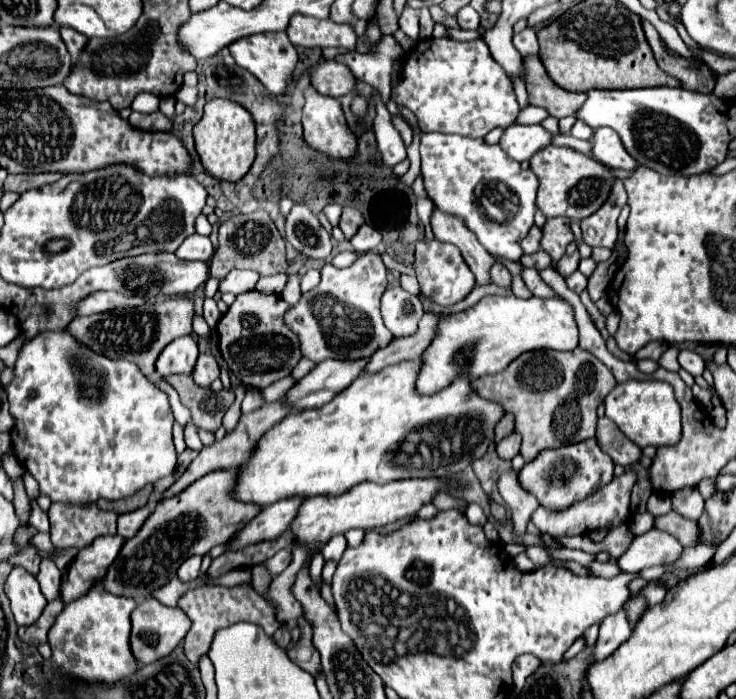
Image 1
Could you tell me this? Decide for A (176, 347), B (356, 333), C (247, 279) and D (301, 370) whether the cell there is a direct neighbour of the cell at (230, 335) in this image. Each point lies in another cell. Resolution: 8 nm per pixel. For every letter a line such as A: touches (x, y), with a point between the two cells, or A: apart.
A: apart
B: touches (292, 331)
C: touches (245, 291)
D: touches (294, 366)

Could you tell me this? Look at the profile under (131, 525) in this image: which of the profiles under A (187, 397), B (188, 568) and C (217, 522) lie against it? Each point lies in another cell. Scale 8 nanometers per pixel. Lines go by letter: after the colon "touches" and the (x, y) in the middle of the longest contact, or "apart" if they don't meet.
A: apart
B: apart
C: touches (141, 525)

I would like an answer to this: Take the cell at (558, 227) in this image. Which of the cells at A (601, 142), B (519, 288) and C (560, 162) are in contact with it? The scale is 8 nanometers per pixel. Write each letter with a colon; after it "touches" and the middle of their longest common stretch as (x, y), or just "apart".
A: apart
B: apart
C: touches (559, 216)

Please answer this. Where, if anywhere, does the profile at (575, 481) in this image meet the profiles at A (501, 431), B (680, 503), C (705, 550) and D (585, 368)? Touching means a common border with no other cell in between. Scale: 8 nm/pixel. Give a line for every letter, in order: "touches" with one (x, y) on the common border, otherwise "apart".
A: apart
B: apart
C: apart
D: touches (560, 446)

